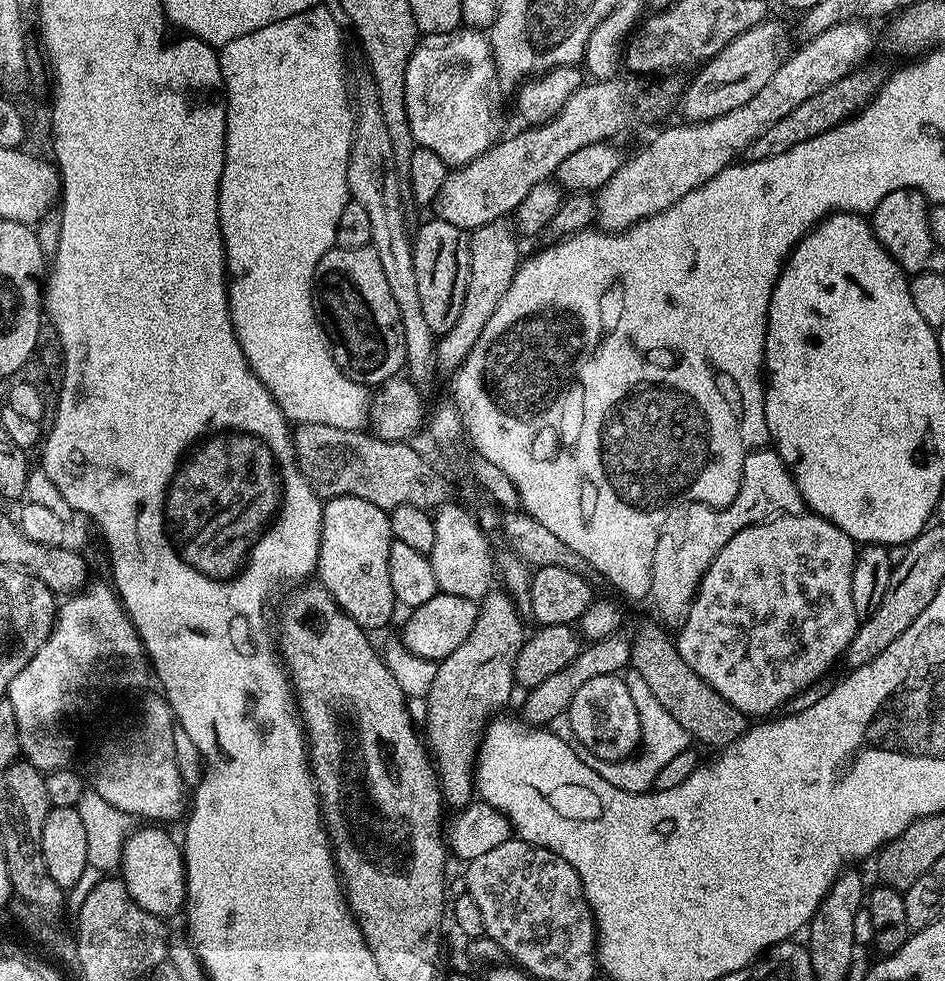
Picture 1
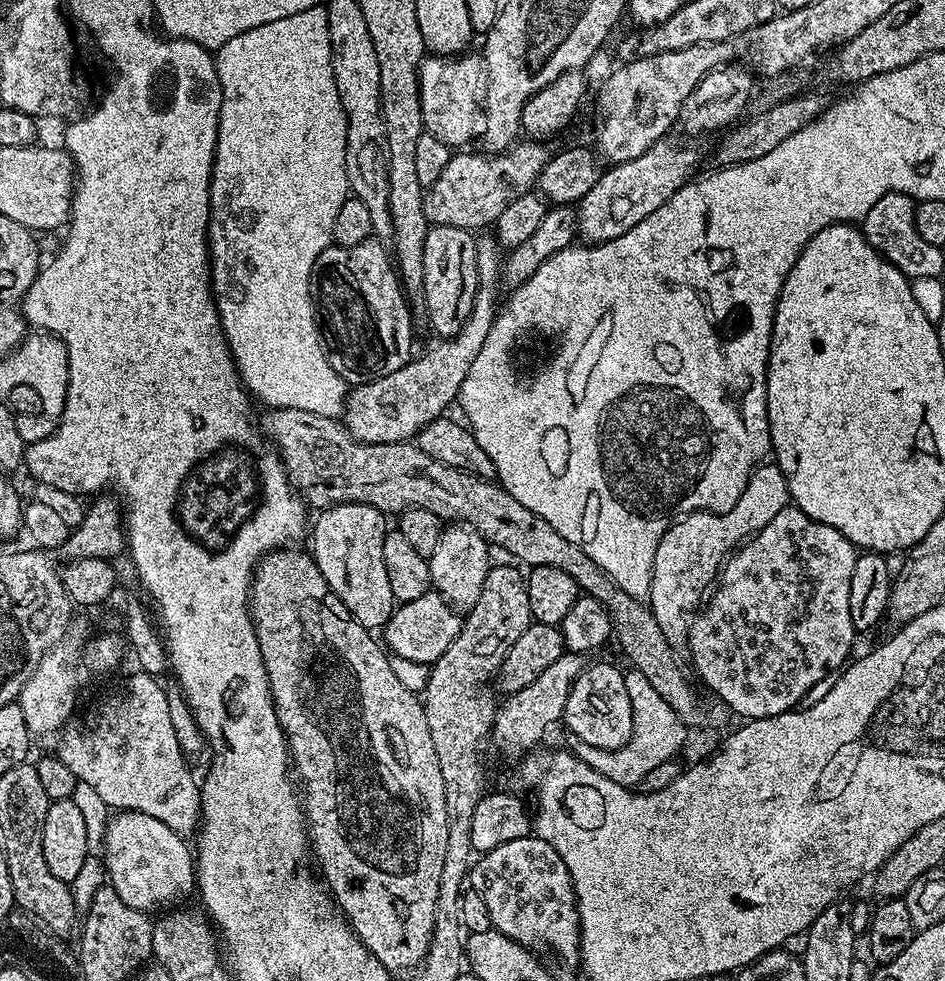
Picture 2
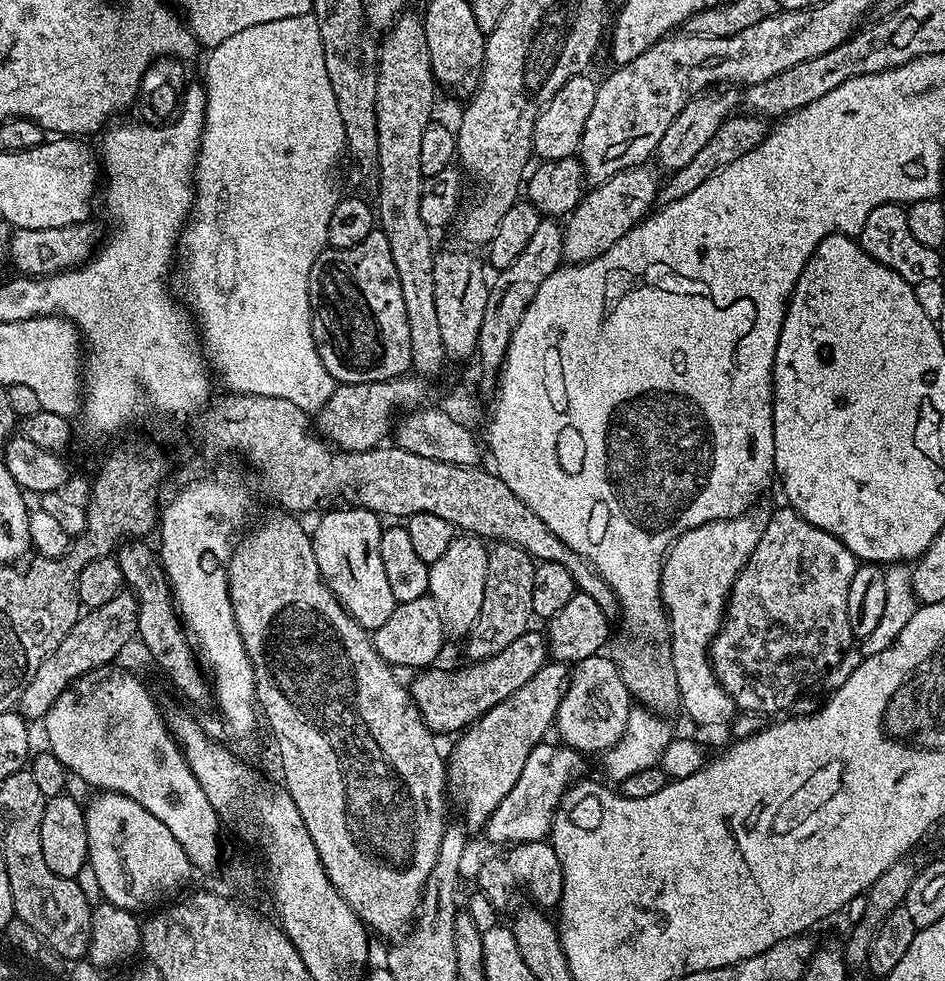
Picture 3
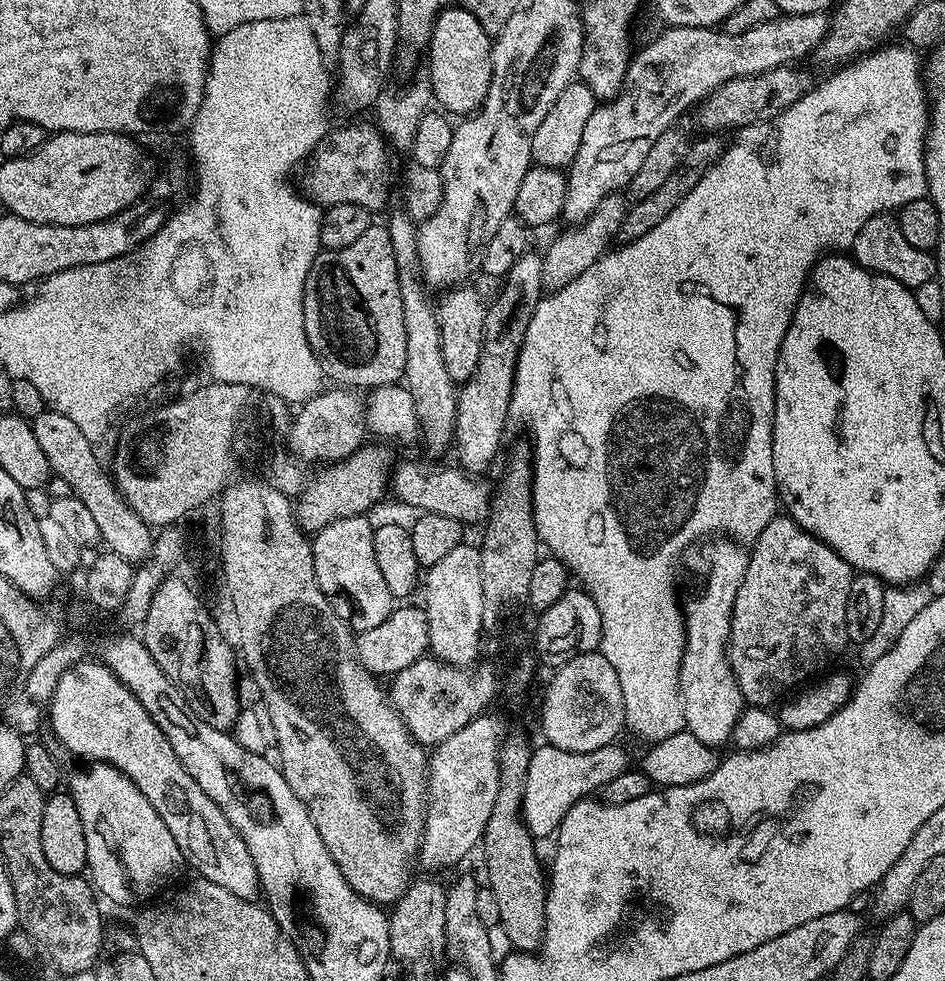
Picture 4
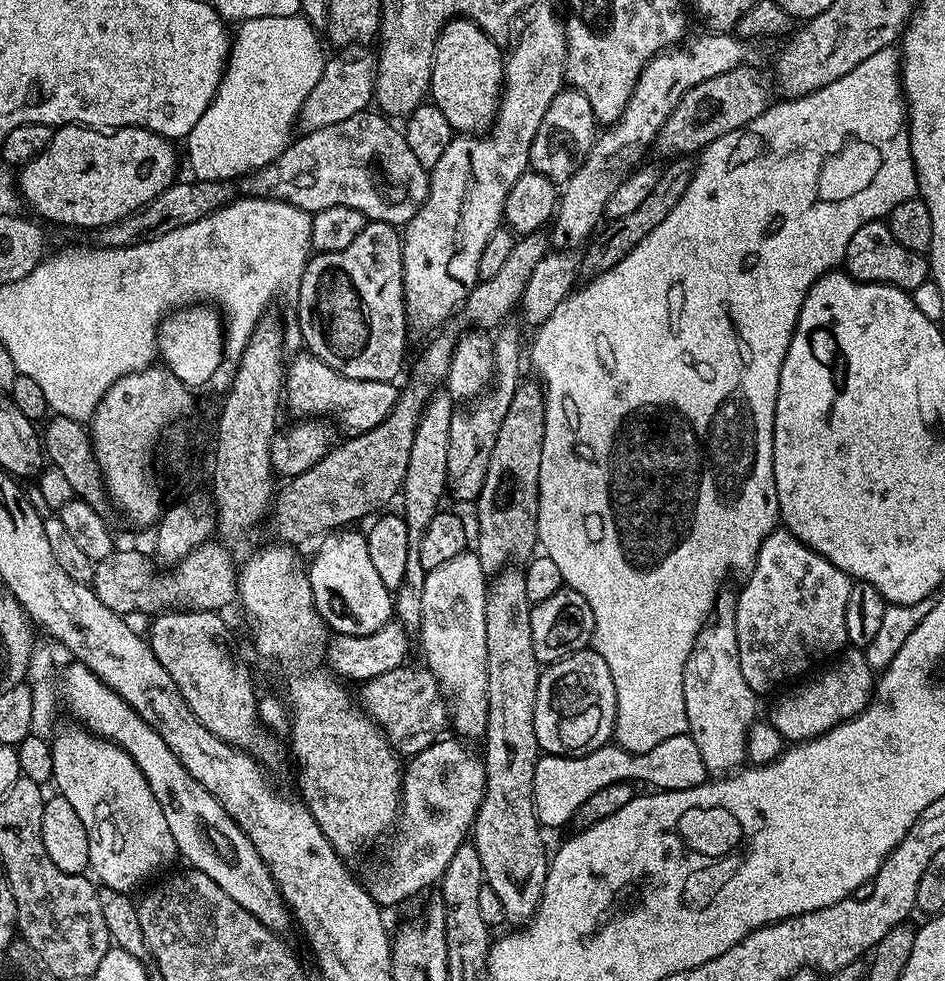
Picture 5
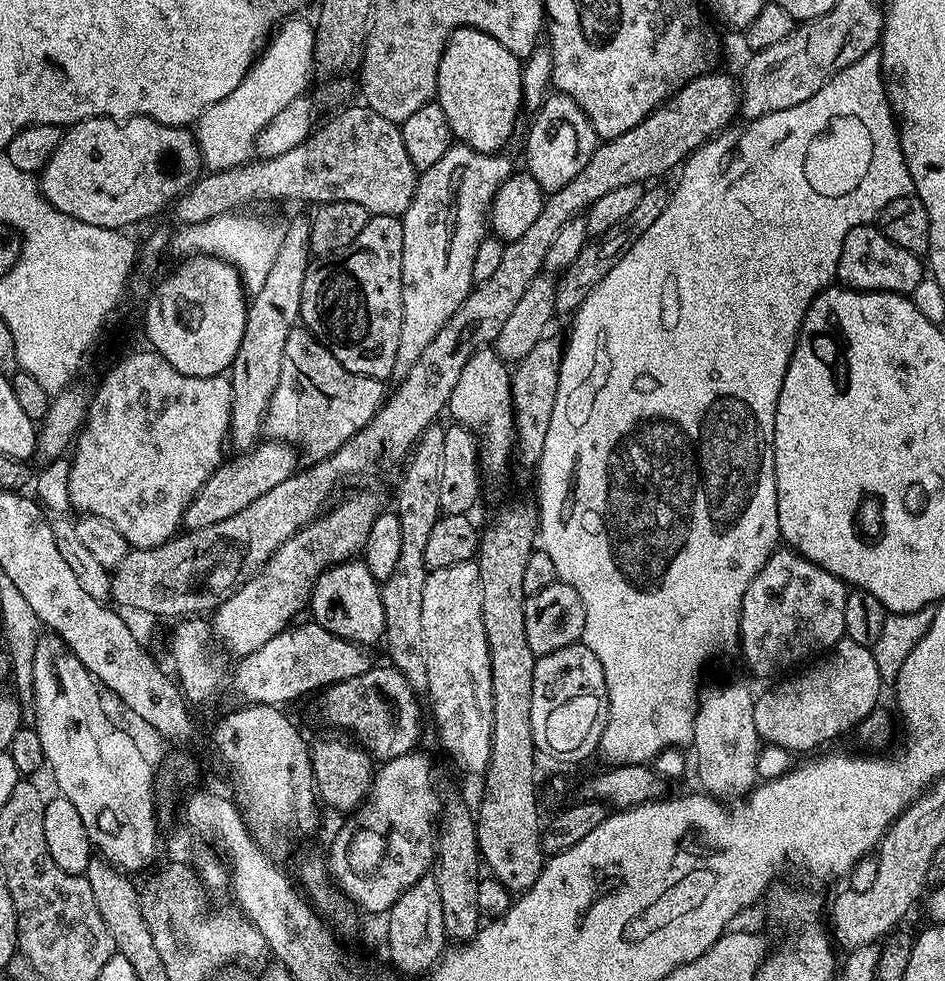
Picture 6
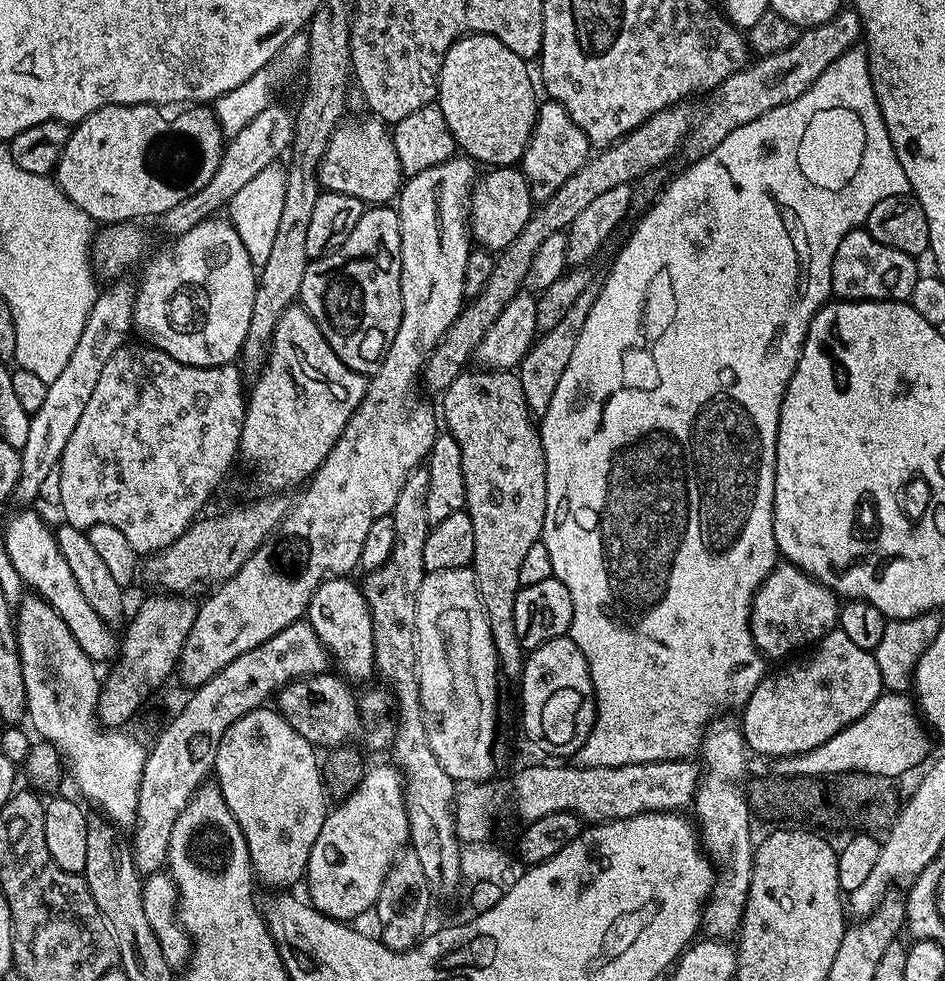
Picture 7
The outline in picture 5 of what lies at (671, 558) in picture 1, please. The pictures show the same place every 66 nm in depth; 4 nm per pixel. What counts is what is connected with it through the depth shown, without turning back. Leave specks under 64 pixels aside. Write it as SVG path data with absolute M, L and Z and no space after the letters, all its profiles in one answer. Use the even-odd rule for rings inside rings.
M721 591L716 598L716 606L707 624L698 635L690 650L690 658L686 658L686 666L682 674L682 694L686 702L686 718L688 719L688 735L694 738L698 750L702 753L702 762L706 762L709 773L731 774L745 763L747 754L748 728L757 719L757 693L746 686L746 678L742 678L742 666L738 662L738 638L736 637L736 596Z

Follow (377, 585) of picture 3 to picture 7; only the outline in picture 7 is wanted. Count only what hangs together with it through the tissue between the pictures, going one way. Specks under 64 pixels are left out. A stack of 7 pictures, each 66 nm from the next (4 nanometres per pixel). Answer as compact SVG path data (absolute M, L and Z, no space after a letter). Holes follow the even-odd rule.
M337 578L322 582L310 598L306 619L325 648L340 659L339 675L349 682L368 680L376 672L374 658L374 622L361 585L352 578Z

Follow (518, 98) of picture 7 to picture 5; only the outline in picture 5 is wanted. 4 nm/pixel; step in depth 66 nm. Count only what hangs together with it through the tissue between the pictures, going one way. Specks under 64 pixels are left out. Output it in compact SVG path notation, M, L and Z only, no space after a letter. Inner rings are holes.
M457 18L442 30L432 63L431 103L446 114L453 133L483 134L492 126L504 90L505 53L473 20Z

